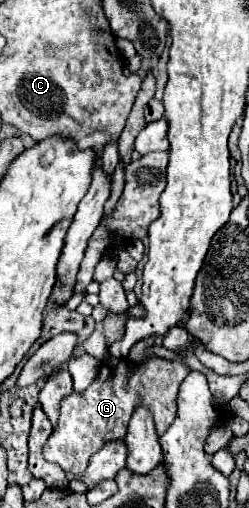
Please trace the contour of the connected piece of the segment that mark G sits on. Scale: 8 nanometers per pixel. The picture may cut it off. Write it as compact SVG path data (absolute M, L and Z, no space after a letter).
M108 356L102 362L98 378L90 384L86 392L72 392L64 398L64 402L60 402L58 426L54 426L52 436L44 444L44 458L48 462L54 462L62 466L66 474L80 478L80 474L84 474L84 470L88 468L88 458L96 454L96 450L100 450L110 440L124 438L128 430L128 420L136 404L142 400L154 414L158 434L162 436L170 428L176 418L178 386L186 378L190 368L180 360L170 362L162 358L152 358L146 360L146 364L130 376L130 380L126 380L126 372L126 360L114 360L112 356Z

